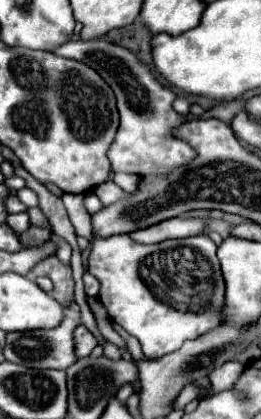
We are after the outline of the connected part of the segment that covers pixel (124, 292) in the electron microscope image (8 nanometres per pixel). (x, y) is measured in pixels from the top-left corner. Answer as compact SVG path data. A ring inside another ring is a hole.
M66 193L61 199L76 235L85 237L91 242L87 270L101 282L101 290L99 290L101 304L107 308L115 324L119 324L125 332L129 332L141 342L145 358L161 358L169 352L175 352L185 340L193 340L221 324L225 284L221 278L219 260L215 256L217 246L207 236L181 238L177 242L163 240L161 244L139 244L133 242L127 234L93 238L91 216L83 205L84 195Z

